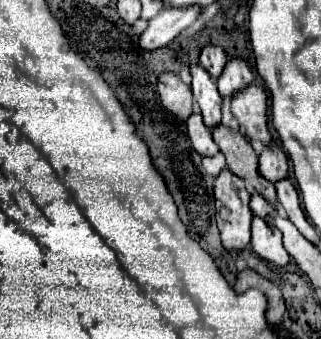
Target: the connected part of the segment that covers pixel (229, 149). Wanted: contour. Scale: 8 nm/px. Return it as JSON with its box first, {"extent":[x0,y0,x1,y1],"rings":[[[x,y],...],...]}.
{"extent":[212,125,278,205],"rings":[[[224,125],[212,129],[212,137],[226,157],[226,167],[240,179],[248,181],[248,187],[258,191],[262,197],[266,197],[266,201],[278,205],[274,185],[258,173],[258,157],[252,145],[248,143],[248,139],[240,133],[228,131]]]}

